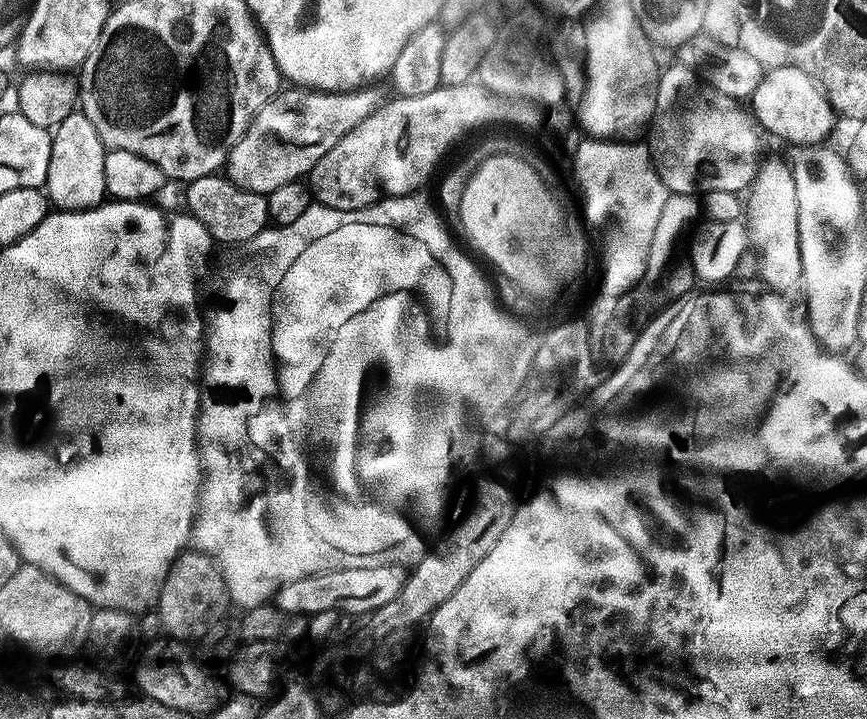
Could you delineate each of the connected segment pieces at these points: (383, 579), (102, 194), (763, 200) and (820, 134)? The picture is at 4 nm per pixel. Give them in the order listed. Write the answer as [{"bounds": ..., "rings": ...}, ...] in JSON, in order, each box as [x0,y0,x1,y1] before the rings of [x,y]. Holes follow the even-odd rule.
[{"bounds":[276,564,409,615],"rings":[[[372,564],[369,568],[341,568],[336,566],[332,569],[319,569],[312,571],[309,575],[302,578],[285,581],[283,587],[279,589],[276,595],[276,605],[280,611],[291,614],[314,615],[324,610],[336,610],[347,614],[354,612],[363,612],[369,614],[380,606],[385,606],[386,602],[397,597],[398,592],[402,590],[403,584],[408,578],[409,569],[403,568],[400,564]]]},{"bounds":[46,110,108,212],"rings":[[[73,110],[57,128],[51,133],[52,153],[50,154],[50,170],[46,191],[48,199],[57,209],[65,212],[81,212],[87,208],[96,208],[105,203],[108,196],[106,184],[106,158],[105,146],[98,130],[94,130],[94,122],[86,118],[86,114],[79,110]]]},{"bounds":[746,156,805,294],"rings":[[[772,156],[761,163],[760,169],[752,180],[752,187],[746,193],[746,227],[754,241],[754,248],[760,251],[760,264],[764,267],[764,280],[769,289],[781,294],[792,294],[792,291],[805,279],[804,255],[800,253],[798,238],[798,190],[795,189],[794,174],[787,159],[779,160]]]},{"bounds":[750,66,838,146],"rings":[[[779,66],[767,73],[752,96],[750,111],[765,133],[785,140],[788,146],[820,146],[832,132],[838,114],[818,85],[808,79],[801,68]],[[792,71],[792,72],[791,72]]]}]

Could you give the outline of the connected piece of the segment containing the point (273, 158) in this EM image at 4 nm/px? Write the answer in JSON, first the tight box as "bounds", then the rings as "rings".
{"bounds":[226,86,386,193],"rings":[[[288,86],[275,96],[270,102],[266,102],[266,106],[262,106],[262,110],[258,110],[256,117],[250,122],[250,126],[242,134],[242,138],[238,138],[238,142],[228,152],[226,161],[226,175],[230,182],[234,182],[234,186],[238,186],[242,190],[250,190],[251,192],[270,193],[280,186],[287,183],[294,183],[301,178],[307,177],[311,168],[328,150],[330,146],[334,146],[334,142],[342,142],[342,138],[346,134],[350,134],[350,130],[354,130],[354,126],[358,126],[358,122],[362,122],[366,118],[370,118],[370,114],[374,114],[380,109],[381,104],[385,103],[386,96],[376,89],[376,86],[365,86],[356,89],[355,92],[317,92],[311,88],[302,88],[299,86]]]}

